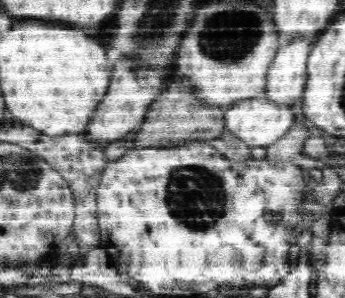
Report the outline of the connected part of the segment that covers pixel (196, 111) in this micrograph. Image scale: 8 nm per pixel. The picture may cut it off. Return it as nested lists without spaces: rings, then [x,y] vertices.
[[[172,82],[166,92],[150,106],[150,114],[136,136],[136,144],[150,146],[150,142],[178,142],[178,138],[216,138],[224,132],[224,108],[208,106],[196,98],[194,86]]]

